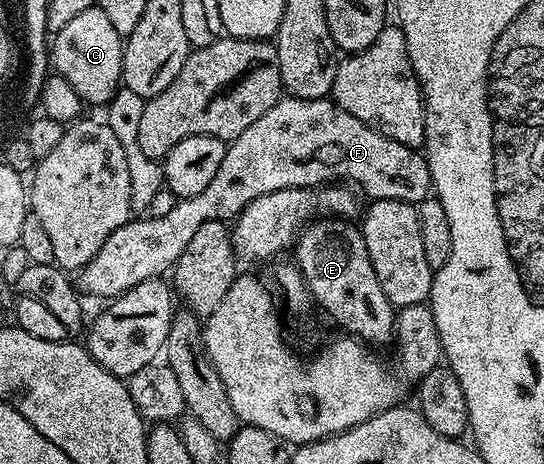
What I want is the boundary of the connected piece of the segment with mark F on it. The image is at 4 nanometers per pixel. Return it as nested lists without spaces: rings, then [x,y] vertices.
[[[282,97],[278,99],[275,105],[271,105],[271,109],[267,109],[267,113],[263,113],[263,117],[259,117],[259,121],[255,121],[255,125],[247,125],[247,129],[243,129],[243,133],[239,133],[239,137],[232,140],[232,142],[226,146],[223,161],[220,163],[219,169],[215,173],[215,177],[211,177],[207,189],[203,189],[203,193],[195,193],[195,197],[191,197],[190,199],[177,199],[176,202],[174,202],[174,207],[171,208],[170,211],[165,211],[162,215],[155,216],[154,219],[145,219],[149,217],[130,218],[129,222],[124,223],[119,229],[115,229],[115,233],[111,233],[111,237],[107,237],[107,241],[103,241],[103,249],[99,249],[99,253],[95,253],[95,257],[91,257],[91,261],[87,261],[87,265],[76,272],[76,286],[84,293],[97,295],[102,301],[112,301],[116,299],[117,296],[122,295],[127,289],[139,285],[139,281],[147,281],[148,279],[156,279],[164,276],[166,272],[179,261],[183,249],[187,249],[191,237],[195,237],[196,231],[199,230],[199,225],[203,225],[207,221],[236,220],[237,216],[241,214],[241,210],[251,201],[255,201],[255,197],[270,195],[273,191],[282,191],[288,187],[337,185],[342,181],[348,181],[354,188],[360,189],[362,192],[365,190],[366,193],[369,194],[368,198],[370,200],[394,199],[395,201],[403,201],[404,203],[411,203],[414,205],[420,203],[422,199],[430,198],[431,188],[433,186],[431,173],[427,169],[427,161],[420,150],[408,147],[407,145],[399,145],[399,141],[391,141],[391,137],[383,137],[383,133],[375,133],[375,129],[363,125],[363,121],[359,121],[359,117],[351,117],[351,113],[347,113],[342,107],[338,107],[337,104],[333,102],[332,98],[295,99],[292,97]]]

